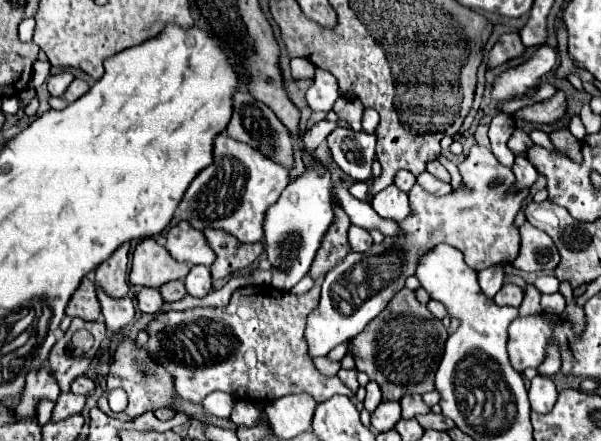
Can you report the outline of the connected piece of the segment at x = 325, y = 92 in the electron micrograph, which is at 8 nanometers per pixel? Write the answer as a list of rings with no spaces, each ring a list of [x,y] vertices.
[[[317,68],[315,80],[313,80],[311,88],[307,90],[307,102],[309,102],[311,110],[313,112],[327,112],[333,108],[337,98],[339,98],[339,90],[337,90],[335,76],[329,74],[327,70]]]

